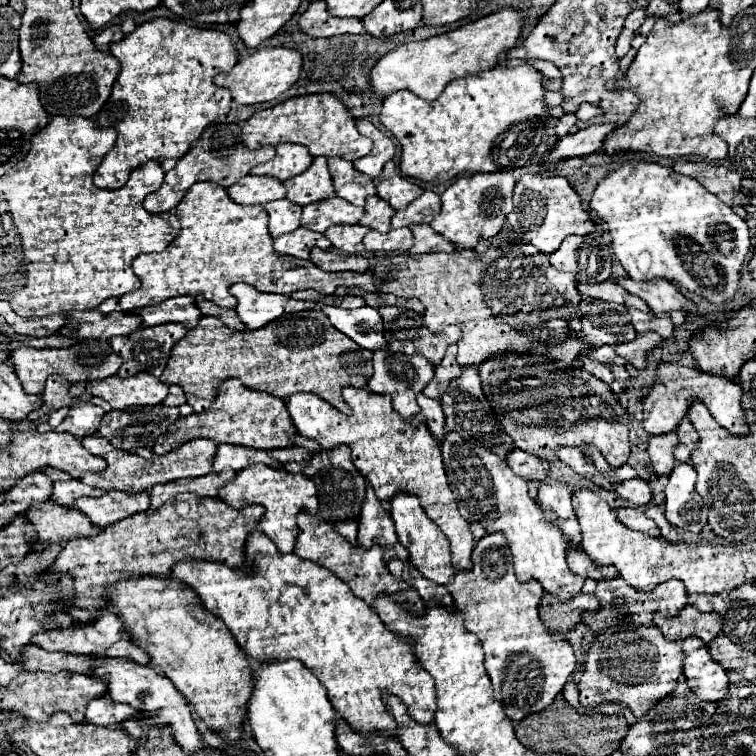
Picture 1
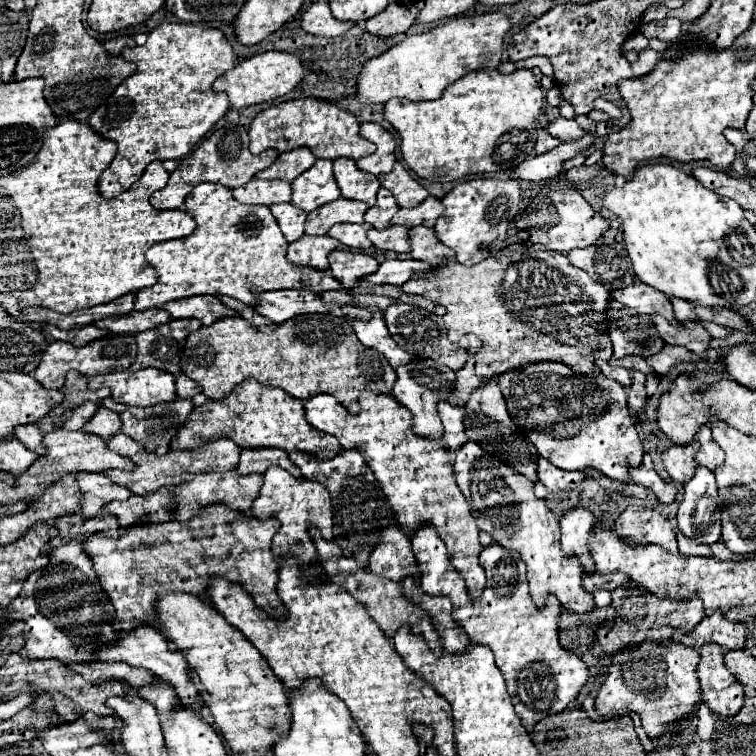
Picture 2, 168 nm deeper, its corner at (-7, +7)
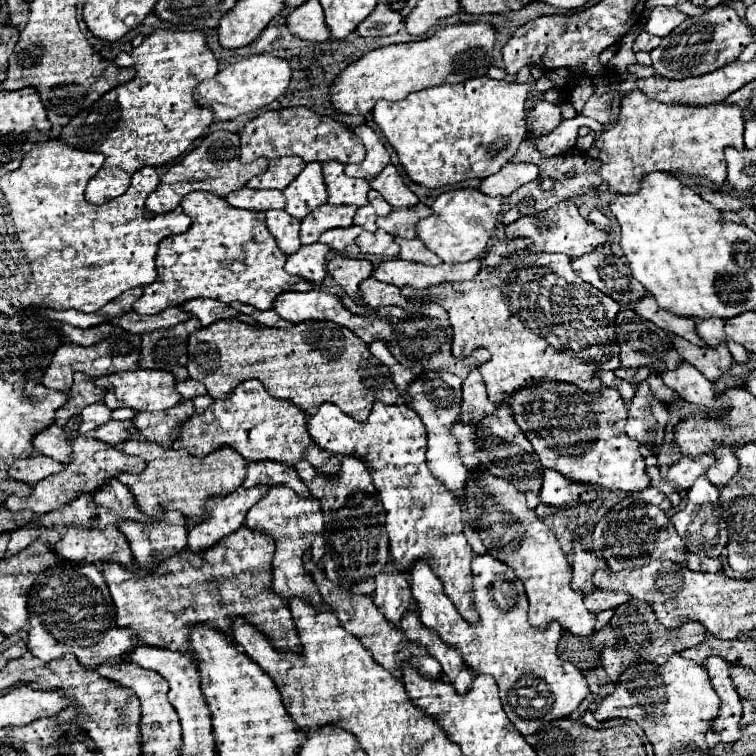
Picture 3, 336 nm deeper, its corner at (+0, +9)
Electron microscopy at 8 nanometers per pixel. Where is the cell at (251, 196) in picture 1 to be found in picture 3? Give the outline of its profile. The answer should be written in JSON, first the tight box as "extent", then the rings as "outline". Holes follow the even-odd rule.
{"extent":[227,187,285,211],"outline":[[[243,187],[227,195],[227,203],[237,209],[251,209],[251,211],[267,211],[267,209],[283,209],[285,197],[281,191],[255,191]]]}

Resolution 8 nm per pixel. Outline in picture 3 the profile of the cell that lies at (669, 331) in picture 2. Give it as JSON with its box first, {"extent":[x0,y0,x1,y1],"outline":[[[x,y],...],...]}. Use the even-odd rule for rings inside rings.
{"extent":[669,335,733,381],"outline":[[[669,335],[675,343],[675,349],[679,351],[679,355],[691,363],[693,367],[697,367],[709,381],[717,381],[725,371],[731,369],[733,365],[733,357],[727,349],[727,345],[719,345],[719,347],[697,347],[693,343],[689,343],[683,337],[677,335]]]}

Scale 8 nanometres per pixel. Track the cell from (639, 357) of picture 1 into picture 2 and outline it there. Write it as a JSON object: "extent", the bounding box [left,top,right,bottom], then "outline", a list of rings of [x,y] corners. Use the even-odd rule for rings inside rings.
{"extent":[646,345,692,375],"outline":[[[666,345],[658,355],[646,357],[646,363],[654,369],[656,375],[668,375],[668,371],[682,361],[692,361],[692,355],[686,351],[686,347],[674,345]]]}

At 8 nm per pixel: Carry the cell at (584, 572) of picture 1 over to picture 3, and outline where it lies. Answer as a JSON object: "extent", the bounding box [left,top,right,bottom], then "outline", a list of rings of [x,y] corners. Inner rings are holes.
{"extent":[585,589,631,613],"outline":[[[595,589],[593,593],[589,593],[585,597],[585,605],[591,613],[601,613],[601,611],[607,611],[607,609],[615,609],[623,603],[627,603],[627,599],[631,599],[629,595],[625,593],[613,593],[613,591],[601,591],[601,589]]]}

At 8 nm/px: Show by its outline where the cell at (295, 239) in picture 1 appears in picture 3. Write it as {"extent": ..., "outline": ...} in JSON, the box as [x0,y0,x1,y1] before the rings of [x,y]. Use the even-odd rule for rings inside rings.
{"extent":[285,243,329,285],"outline":[[[313,243],[313,245],[303,245],[297,253],[287,257],[285,271],[297,277],[303,277],[305,281],[311,281],[315,285],[321,285],[327,277],[327,255],[329,247],[323,243]]]}

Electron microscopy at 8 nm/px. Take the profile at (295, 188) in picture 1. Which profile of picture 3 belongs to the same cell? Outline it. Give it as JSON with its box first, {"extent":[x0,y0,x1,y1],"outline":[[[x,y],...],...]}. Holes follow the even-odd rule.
{"extent":[283,163,327,219],"outline":[[[307,163],[301,175],[295,181],[291,181],[287,189],[283,189],[283,195],[287,199],[285,211],[295,219],[303,219],[313,209],[327,203],[327,189],[325,189],[321,165]]]}

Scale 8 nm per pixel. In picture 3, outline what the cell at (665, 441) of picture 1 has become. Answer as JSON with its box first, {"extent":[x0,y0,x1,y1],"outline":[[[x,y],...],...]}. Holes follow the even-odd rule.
{"extent":[667,455,715,491],"outline":[[[713,455],[681,457],[679,463],[675,463],[675,465],[669,467],[667,481],[671,481],[681,491],[691,489],[691,485],[695,483],[695,479],[701,477],[701,475],[705,475],[711,465],[715,465],[715,457]]]}

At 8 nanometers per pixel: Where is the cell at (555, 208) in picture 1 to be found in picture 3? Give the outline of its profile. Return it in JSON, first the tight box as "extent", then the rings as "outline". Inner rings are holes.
{"extent":[505,199,609,259],"outline":[[[571,199],[563,201],[563,203],[557,203],[557,205],[549,207],[547,211],[543,211],[539,215],[533,215],[533,217],[527,215],[527,217],[517,219],[515,223],[507,225],[505,235],[507,235],[507,239],[529,237],[533,241],[533,245],[531,245],[533,253],[565,253],[573,259],[595,251],[599,245],[605,245],[607,239],[609,239],[603,229],[597,229],[593,223],[585,221],[579,215],[579,211],[577,211],[577,207]]]}

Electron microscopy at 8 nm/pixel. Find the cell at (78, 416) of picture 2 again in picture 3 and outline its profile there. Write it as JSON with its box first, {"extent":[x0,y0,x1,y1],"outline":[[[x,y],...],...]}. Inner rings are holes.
{"extent":[79,403,111,437],"outline":[[[95,403],[95,405],[87,405],[81,411],[81,425],[79,425],[79,433],[85,437],[93,437],[93,431],[101,425],[105,425],[107,421],[111,421],[111,409],[105,403]]]}

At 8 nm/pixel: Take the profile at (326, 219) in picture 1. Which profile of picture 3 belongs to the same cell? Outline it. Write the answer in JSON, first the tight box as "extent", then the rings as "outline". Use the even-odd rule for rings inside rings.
{"extent":[301,203,357,245],"outline":[[[329,203],[321,205],[301,221],[301,243],[303,245],[315,243],[319,235],[327,229],[351,227],[355,211],[357,207],[351,205],[329,205]]]}

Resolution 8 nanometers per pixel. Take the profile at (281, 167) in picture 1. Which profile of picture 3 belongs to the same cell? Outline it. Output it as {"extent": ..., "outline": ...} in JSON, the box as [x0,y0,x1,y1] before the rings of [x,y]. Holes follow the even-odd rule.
{"extent":[247,157,305,189],"outline":[[[279,157],[269,161],[269,169],[263,175],[253,177],[247,187],[251,189],[285,189],[305,167],[301,157]]]}

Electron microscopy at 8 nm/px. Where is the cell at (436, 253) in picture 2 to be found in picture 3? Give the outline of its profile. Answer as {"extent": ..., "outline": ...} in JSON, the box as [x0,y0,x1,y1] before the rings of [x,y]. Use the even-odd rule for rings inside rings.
{"extent":[395,237,441,265],"outline":[[[399,237],[399,239],[395,239],[397,243],[399,243],[399,247],[401,247],[401,251],[399,251],[399,257],[401,259],[407,259],[407,261],[419,261],[419,263],[425,263],[425,265],[439,265],[441,263],[441,259],[435,255],[435,253],[431,253],[425,245],[423,245],[423,241],[421,239],[403,239],[403,237]]]}

